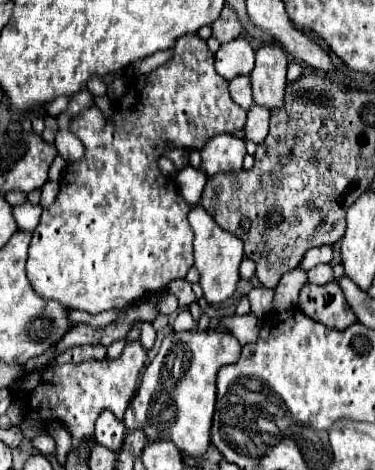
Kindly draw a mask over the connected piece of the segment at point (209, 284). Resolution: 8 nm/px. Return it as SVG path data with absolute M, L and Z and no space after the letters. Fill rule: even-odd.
M195 204L191 206L189 210L189 224L193 228L193 252L194 252L194 264L199 272L199 286L203 290L203 298L209 302L209 304L221 304L225 300L229 300L237 288L237 282L239 282L239 266L241 266L241 260L245 258L245 252L243 252L243 242L221 230L217 226L217 222L205 212L205 208L201 204Z

